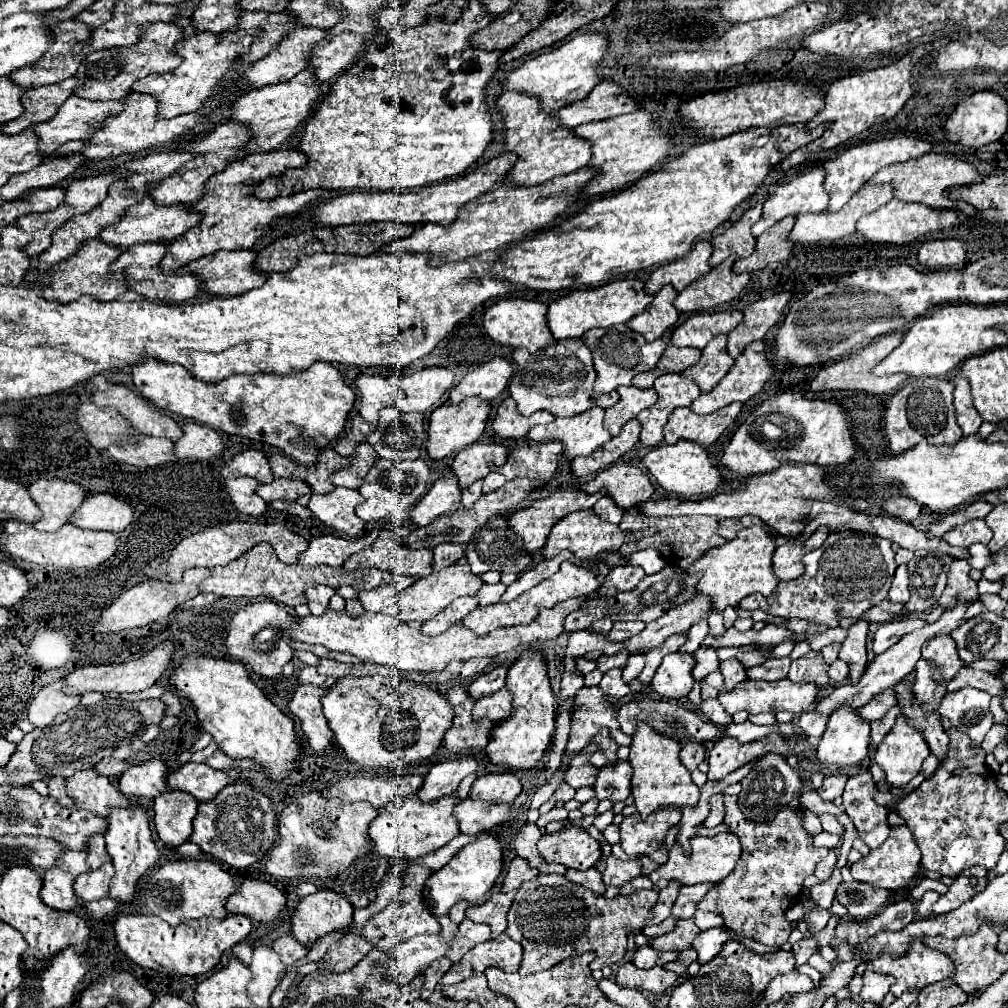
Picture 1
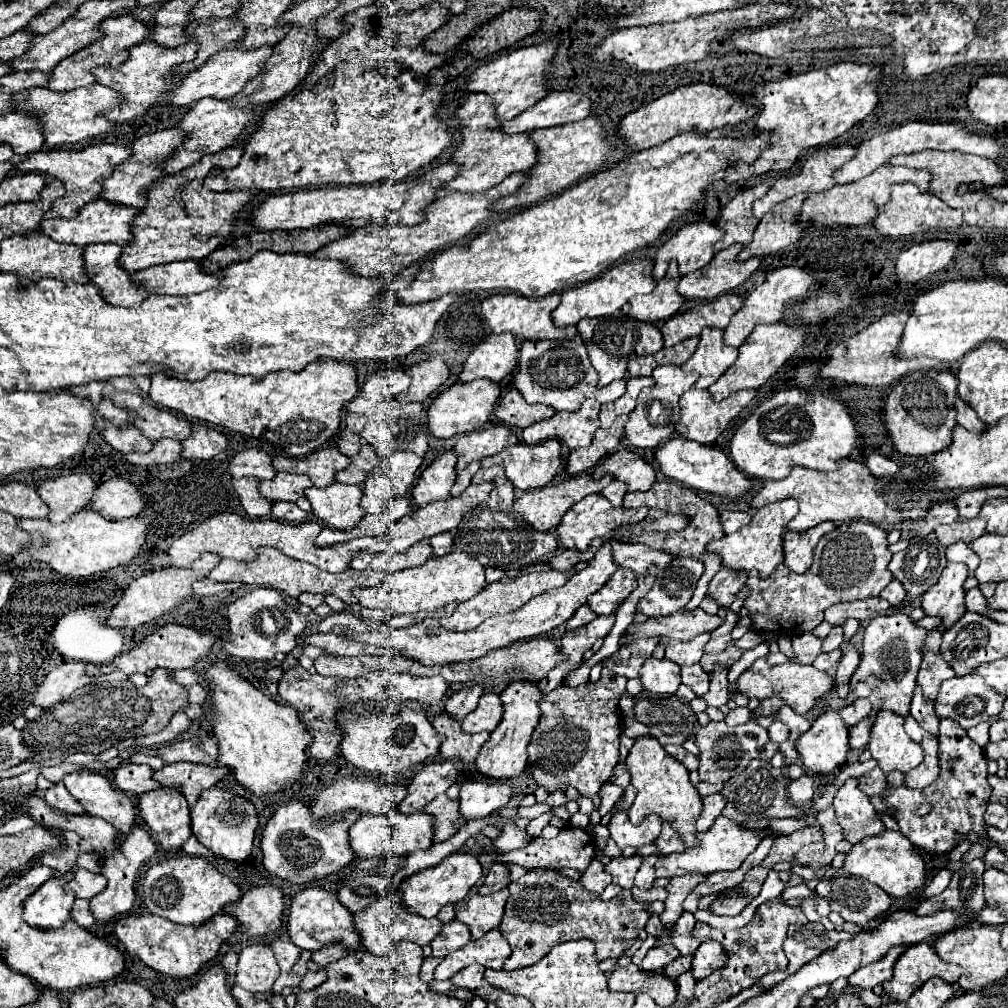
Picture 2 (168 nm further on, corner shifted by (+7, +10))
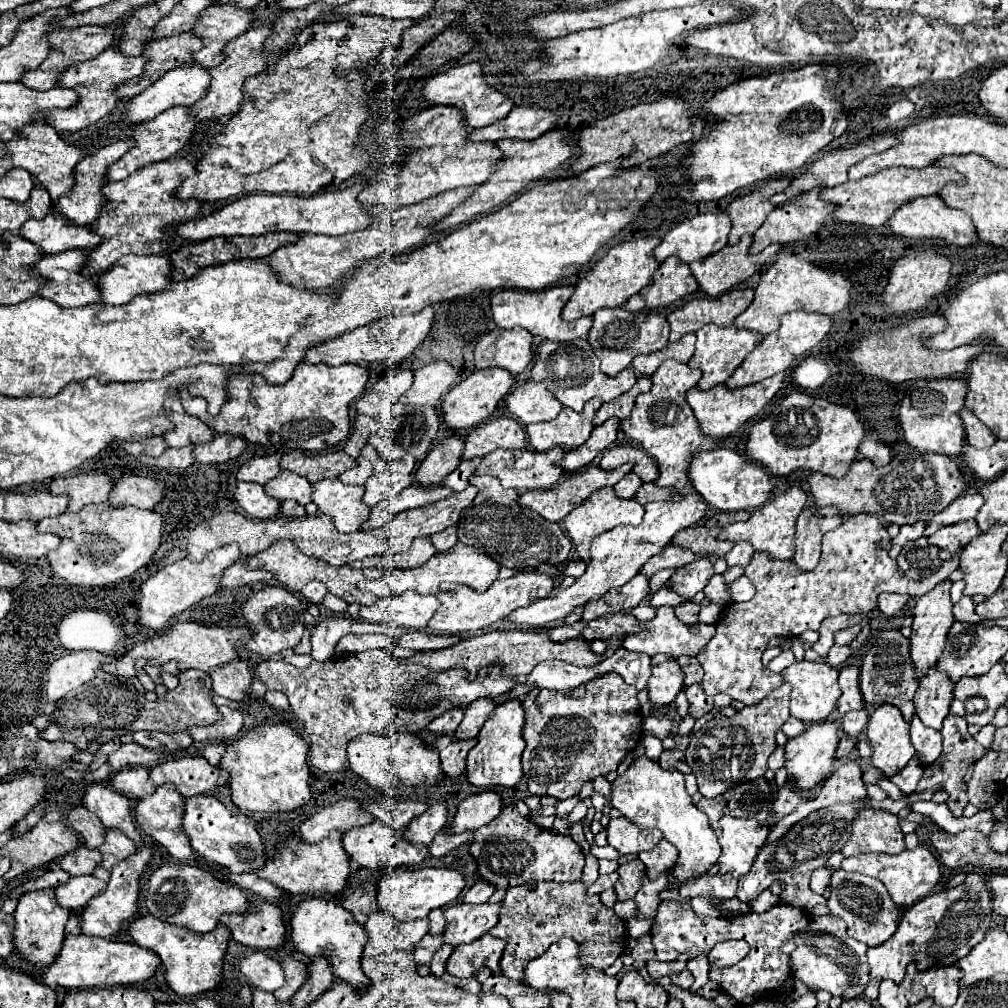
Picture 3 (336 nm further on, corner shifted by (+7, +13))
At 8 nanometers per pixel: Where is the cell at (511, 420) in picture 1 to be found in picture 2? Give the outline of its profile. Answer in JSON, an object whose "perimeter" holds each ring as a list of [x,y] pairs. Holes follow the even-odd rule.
{"perimeter":[[[509,390],[497,404],[495,416],[507,428],[527,428],[533,422],[553,416],[555,410],[543,404],[527,404],[517,390]]]}

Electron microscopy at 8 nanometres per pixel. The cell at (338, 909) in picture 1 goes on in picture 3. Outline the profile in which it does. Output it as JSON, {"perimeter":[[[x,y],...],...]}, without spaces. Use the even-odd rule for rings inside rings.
{"perimeter":[[[305,899],[297,905],[297,911],[291,919],[291,939],[297,951],[301,951],[307,957],[325,957],[333,969],[333,977],[337,981],[347,981],[355,989],[367,989],[369,979],[365,977],[361,969],[361,953],[367,945],[365,929],[353,921],[353,915],[349,915],[347,909],[341,905],[327,901],[327,899]]]}

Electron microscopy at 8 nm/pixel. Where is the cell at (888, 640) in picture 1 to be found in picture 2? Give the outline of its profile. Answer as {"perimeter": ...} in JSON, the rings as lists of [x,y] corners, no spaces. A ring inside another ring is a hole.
{"perimeter":[[[893,612],[875,616],[865,628],[863,654],[859,668],[851,676],[849,694],[845,698],[845,706],[855,698],[869,698],[873,710],[893,710],[901,716],[909,714],[909,704],[921,664],[921,644],[925,638],[925,628],[917,626],[909,614]]]}

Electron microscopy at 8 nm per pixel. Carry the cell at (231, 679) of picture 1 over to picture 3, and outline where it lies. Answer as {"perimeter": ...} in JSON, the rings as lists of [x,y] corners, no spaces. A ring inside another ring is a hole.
{"perimeter":[[[277,717],[265,719],[241,739],[229,743],[219,767],[231,775],[231,801],[239,809],[281,813],[299,809],[311,799],[307,745],[289,723]]]}

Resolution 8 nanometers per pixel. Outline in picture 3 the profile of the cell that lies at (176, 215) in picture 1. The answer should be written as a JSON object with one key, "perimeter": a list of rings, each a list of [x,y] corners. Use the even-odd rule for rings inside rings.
{"perimeter":[[[47,213],[43,219],[29,219],[19,229],[19,235],[41,247],[43,255],[57,255],[69,249],[93,249],[101,243],[101,237],[87,225],[67,225],[65,217]]]}

